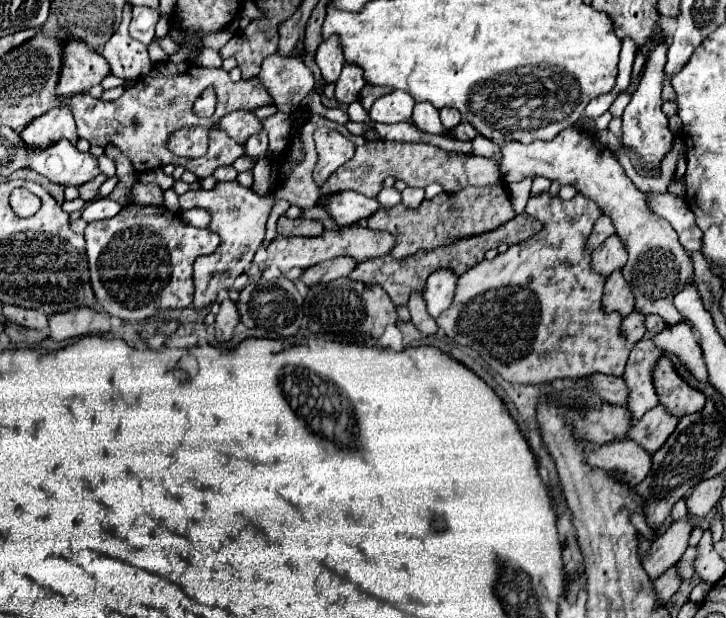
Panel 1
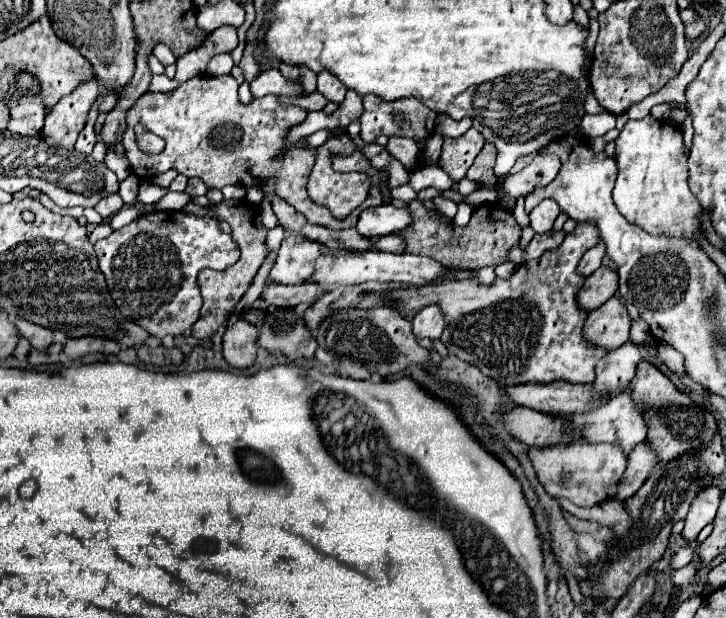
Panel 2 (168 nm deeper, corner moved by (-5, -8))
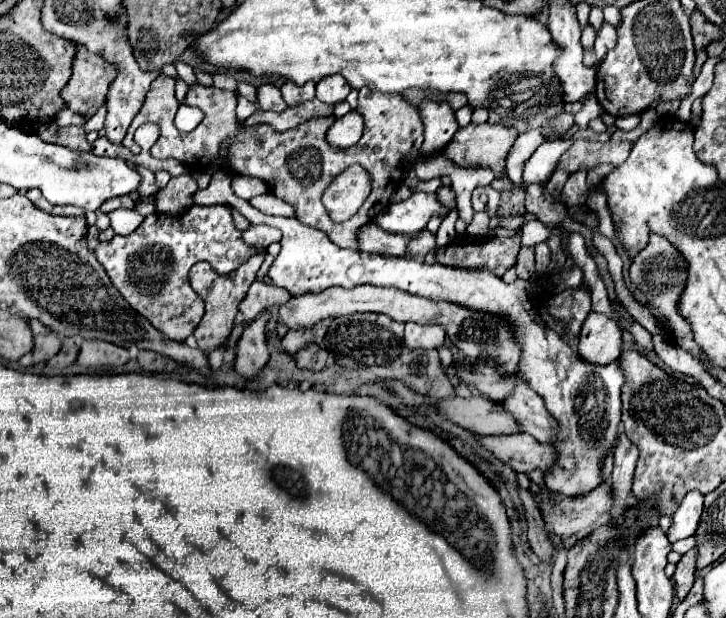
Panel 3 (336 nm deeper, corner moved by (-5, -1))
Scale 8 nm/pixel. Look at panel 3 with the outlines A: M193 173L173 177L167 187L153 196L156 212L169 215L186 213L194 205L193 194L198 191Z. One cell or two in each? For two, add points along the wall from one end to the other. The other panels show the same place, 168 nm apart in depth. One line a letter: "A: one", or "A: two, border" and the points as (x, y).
A: one

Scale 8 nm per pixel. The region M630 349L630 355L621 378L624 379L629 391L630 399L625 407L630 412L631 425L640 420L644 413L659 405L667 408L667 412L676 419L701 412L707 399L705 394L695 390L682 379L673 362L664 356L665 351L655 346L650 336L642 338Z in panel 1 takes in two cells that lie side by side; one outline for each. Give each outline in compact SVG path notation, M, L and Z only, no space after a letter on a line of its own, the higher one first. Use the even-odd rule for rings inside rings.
M650 336L642 338L630 349L621 378L628 387L630 399L625 407L630 412L631 425L634 425L644 413L659 406L652 374L656 362L665 355L665 351L655 346Z
M665 356L660 357L653 370L652 383L659 405L676 419L682 419L692 413L701 412L704 408L705 394L689 386L677 373L673 362Z

